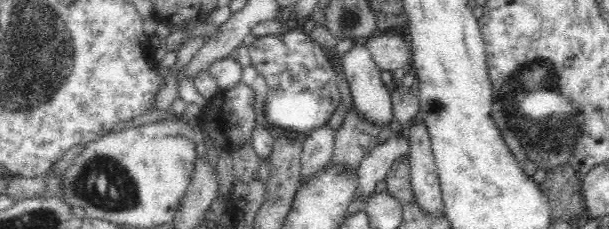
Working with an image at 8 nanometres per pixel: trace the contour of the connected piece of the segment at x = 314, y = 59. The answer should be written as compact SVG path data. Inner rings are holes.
M308 30L258 37L248 45L248 53L252 66L269 87L264 112L271 125L307 134L326 123L342 102L335 70L321 45L311 40Z

